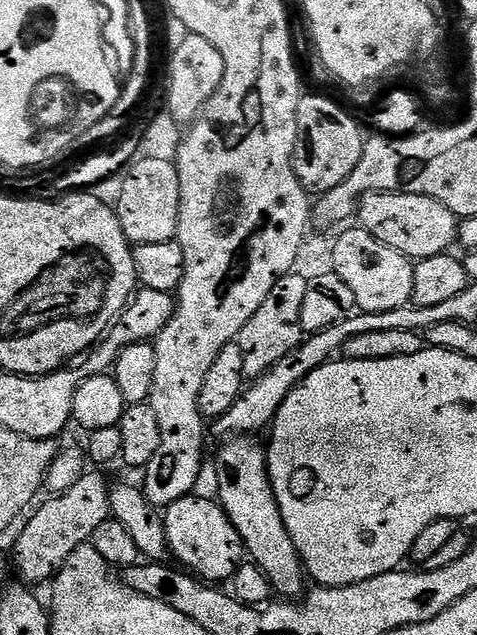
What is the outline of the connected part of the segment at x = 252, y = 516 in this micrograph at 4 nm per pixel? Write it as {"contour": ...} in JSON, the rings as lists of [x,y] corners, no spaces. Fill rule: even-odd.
{"contour":[[[233,436],[225,443],[217,454],[217,494],[216,501],[227,512],[231,524],[239,532],[239,536],[245,545],[245,553],[255,565],[267,576],[267,580],[273,585],[274,591],[282,599],[300,597],[307,588],[307,575],[301,558],[297,555],[295,540],[291,540],[291,532],[283,524],[283,516],[279,512],[279,504],[275,500],[273,485],[269,479],[269,459],[264,445],[257,443],[258,439],[253,436]]]}

